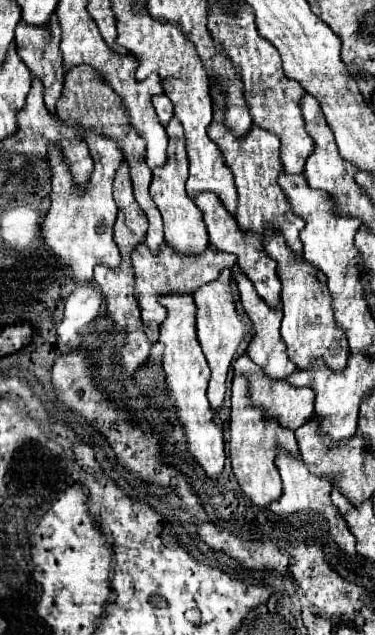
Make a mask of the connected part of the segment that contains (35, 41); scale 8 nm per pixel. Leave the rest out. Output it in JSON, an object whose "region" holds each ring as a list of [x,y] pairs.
{"region":[[[50,17],[50,29],[34,29],[34,25],[22,25],[22,19],[16,29],[16,49],[26,67],[32,71],[34,77],[42,79],[44,83],[44,103],[48,111],[54,111],[56,101],[60,99],[62,85],[64,85],[64,73],[62,73],[62,53],[59,45],[61,40],[61,29],[58,21]]]}

